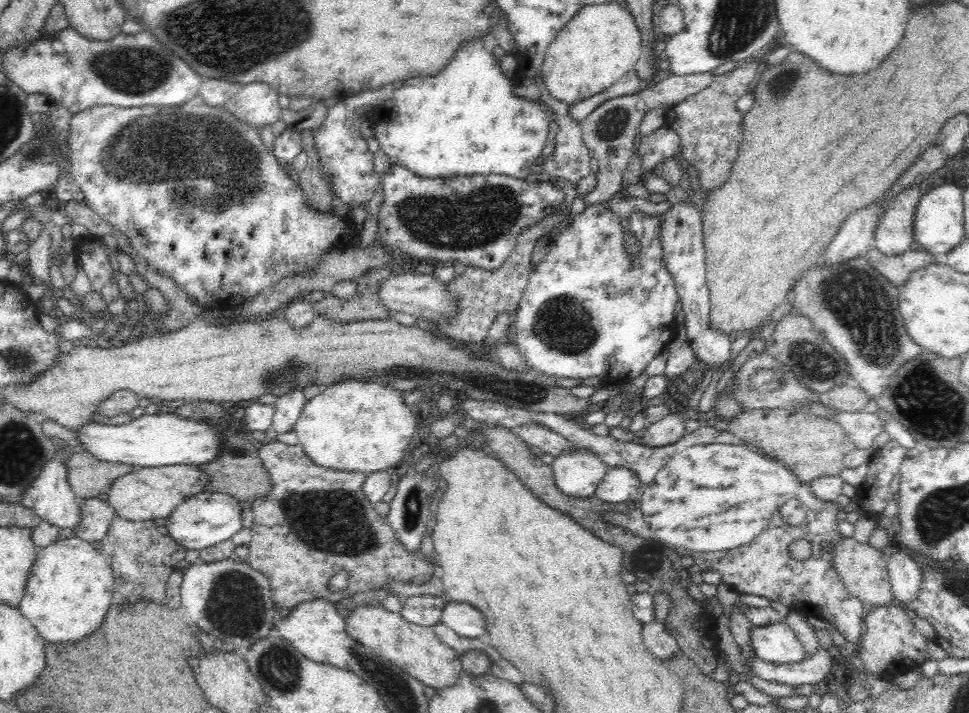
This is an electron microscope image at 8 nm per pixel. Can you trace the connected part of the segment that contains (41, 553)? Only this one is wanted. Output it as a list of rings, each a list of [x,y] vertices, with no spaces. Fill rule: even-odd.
[[[74,537],[39,549],[36,555],[18,608],[22,615],[32,623],[46,643],[78,642],[90,636],[92,632],[96,632],[104,622],[104,616],[110,608],[114,591],[113,570],[107,563],[107,558],[100,554],[97,545]]]

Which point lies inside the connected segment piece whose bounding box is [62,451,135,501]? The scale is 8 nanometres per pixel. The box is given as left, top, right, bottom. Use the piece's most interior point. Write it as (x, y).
(89, 477)

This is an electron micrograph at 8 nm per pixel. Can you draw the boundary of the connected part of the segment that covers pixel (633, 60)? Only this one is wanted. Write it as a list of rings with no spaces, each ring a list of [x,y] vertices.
[[[614,1],[601,5],[581,8],[570,22],[567,22],[554,38],[545,53],[541,79],[552,98],[572,106],[582,100],[592,98],[595,94],[610,88],[615,82],[624,78],[628,72],[635,71],[636,64],[642,56],[642,38],[638,27],[627,8]]]

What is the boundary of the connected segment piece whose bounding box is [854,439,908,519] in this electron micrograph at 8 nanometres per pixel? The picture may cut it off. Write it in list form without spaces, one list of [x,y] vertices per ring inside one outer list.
[[[890,439],[872,454],[865,481],[856,487],[854,497],[859,511],[866,517],[876,519],[886,510],[890,483],[898,474],[903,460],[908,458],[906,451],[898,441]]]

